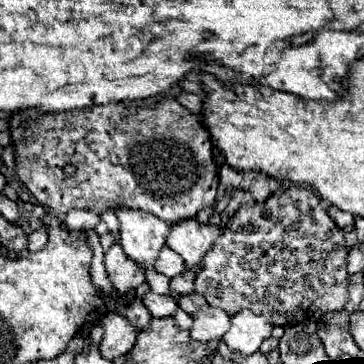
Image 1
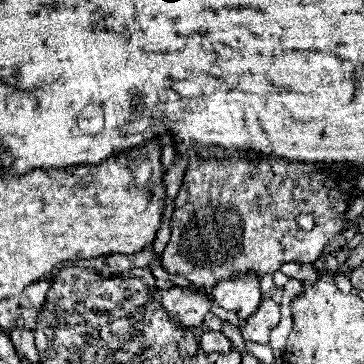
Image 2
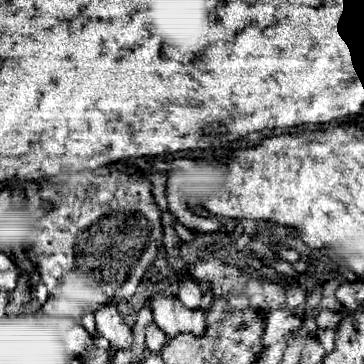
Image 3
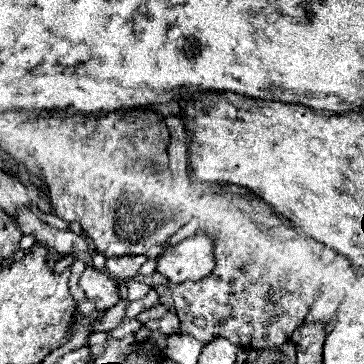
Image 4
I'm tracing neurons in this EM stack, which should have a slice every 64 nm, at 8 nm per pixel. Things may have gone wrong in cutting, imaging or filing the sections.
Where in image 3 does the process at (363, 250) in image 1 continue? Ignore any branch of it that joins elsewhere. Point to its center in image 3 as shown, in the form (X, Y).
(305, 355)

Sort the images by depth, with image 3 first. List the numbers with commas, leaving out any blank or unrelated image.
3, 4, 2, 1

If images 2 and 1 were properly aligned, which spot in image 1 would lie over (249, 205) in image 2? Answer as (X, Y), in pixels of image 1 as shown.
(124, 152)

